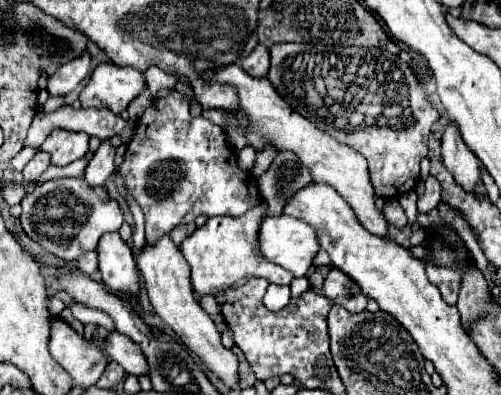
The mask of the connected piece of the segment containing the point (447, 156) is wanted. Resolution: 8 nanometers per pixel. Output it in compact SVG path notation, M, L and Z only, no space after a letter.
M448 122L442 136L442 160L444 166L454 174L456 182L464 190L474 190L480 180L480 160L464 144L460 130L454 122Z

